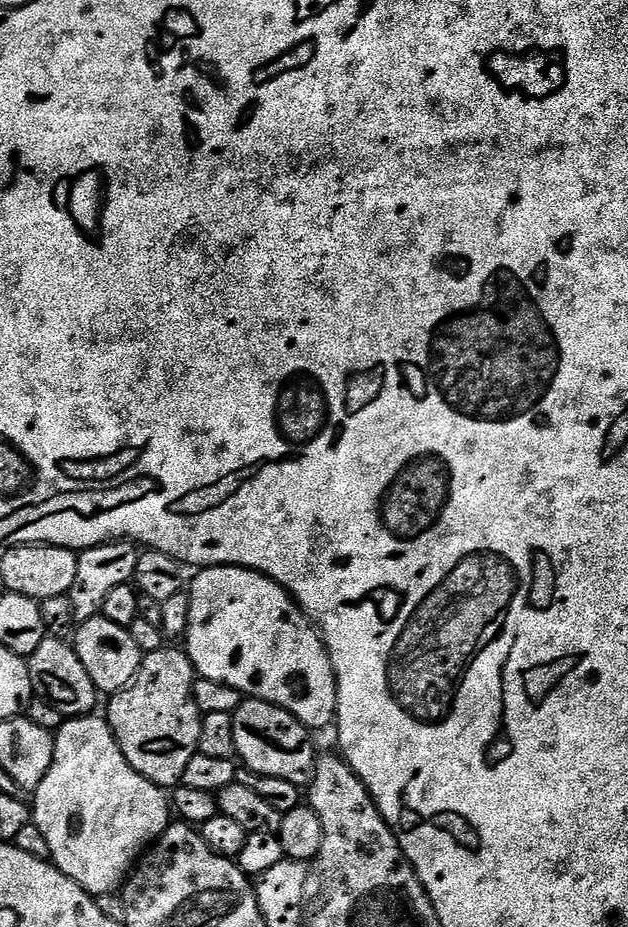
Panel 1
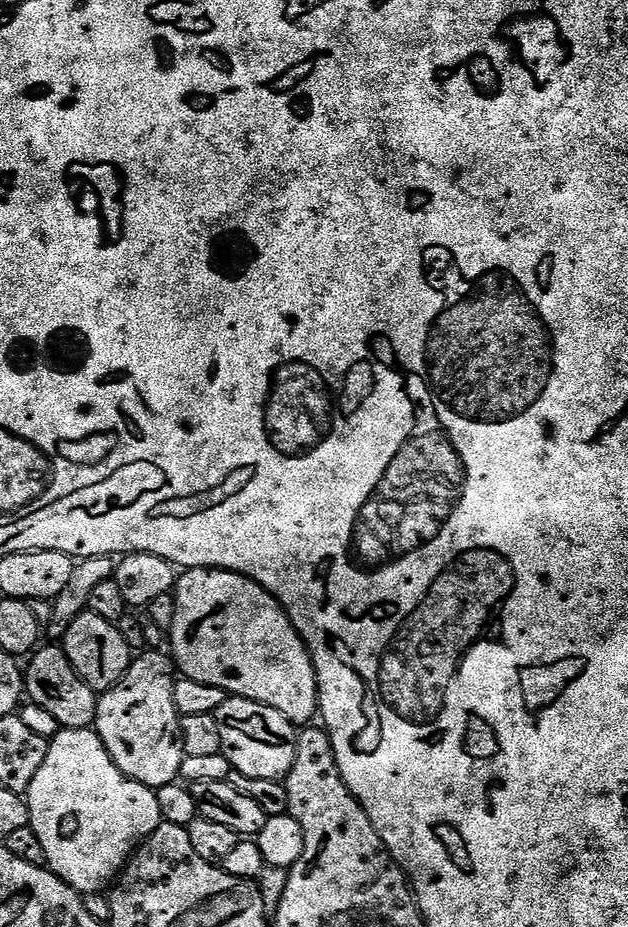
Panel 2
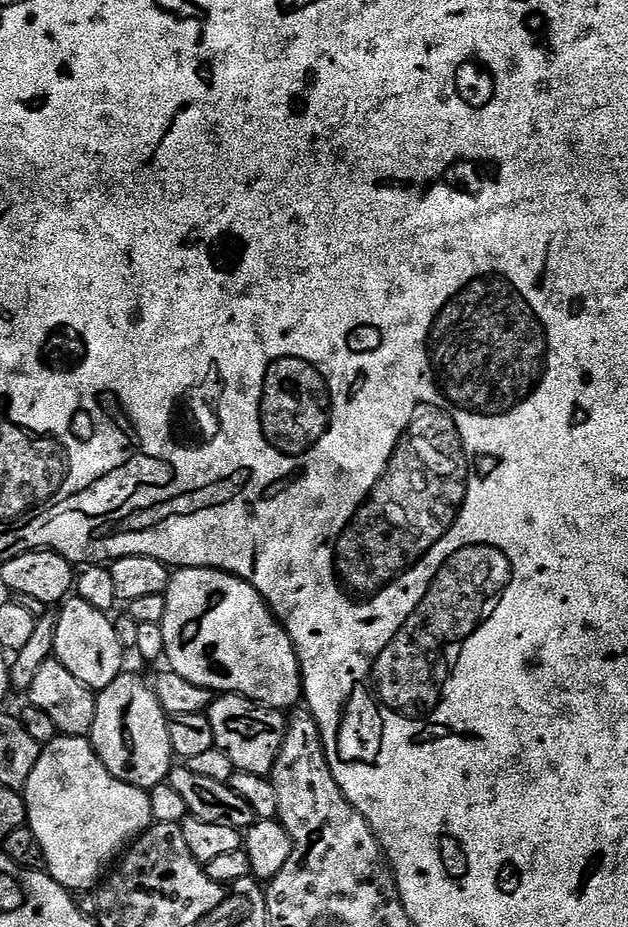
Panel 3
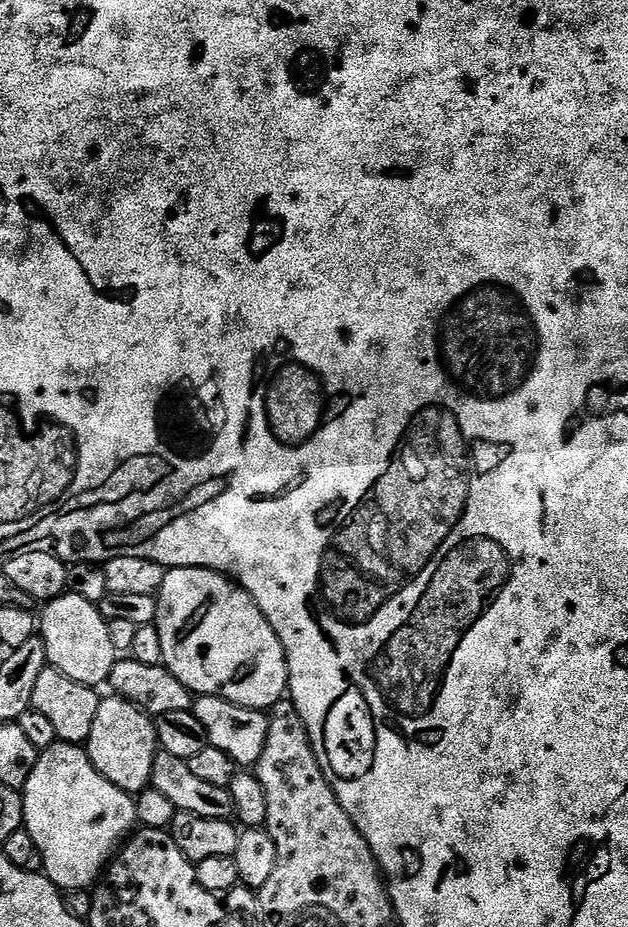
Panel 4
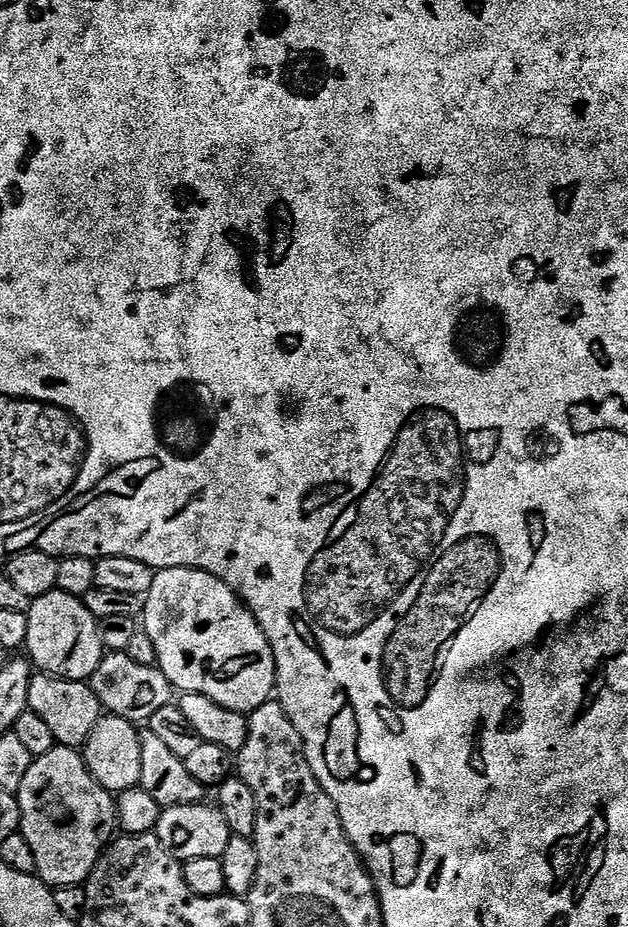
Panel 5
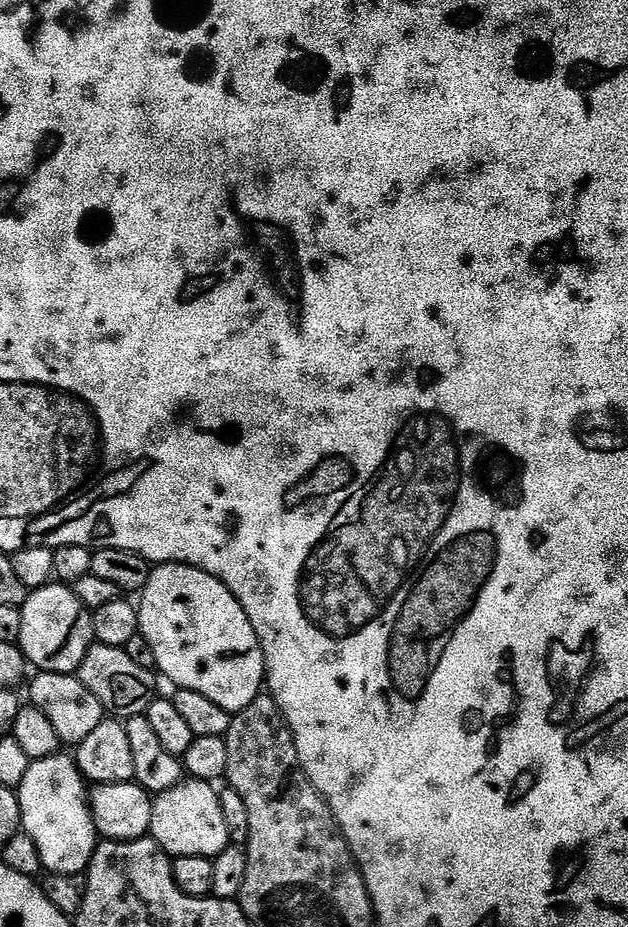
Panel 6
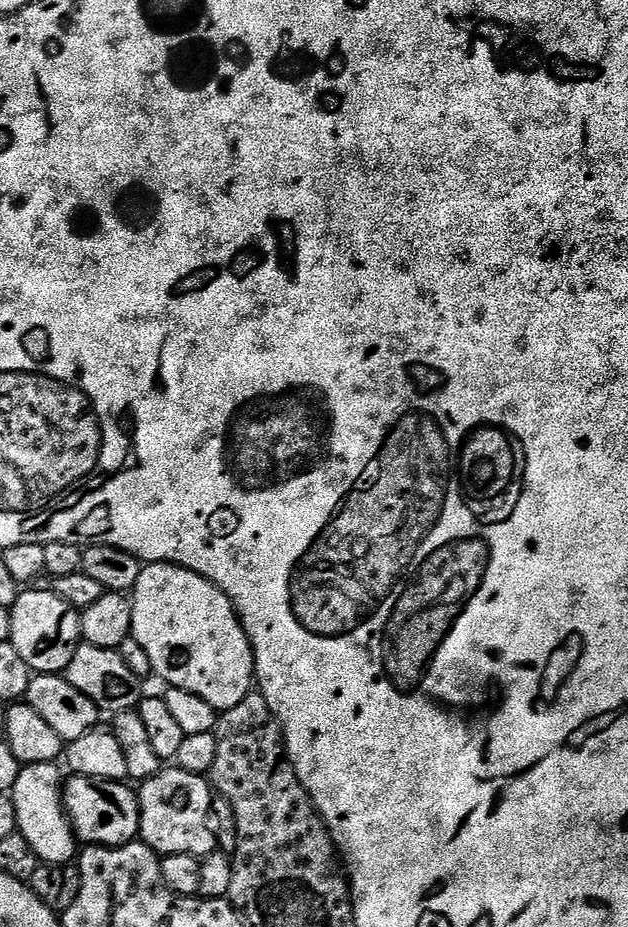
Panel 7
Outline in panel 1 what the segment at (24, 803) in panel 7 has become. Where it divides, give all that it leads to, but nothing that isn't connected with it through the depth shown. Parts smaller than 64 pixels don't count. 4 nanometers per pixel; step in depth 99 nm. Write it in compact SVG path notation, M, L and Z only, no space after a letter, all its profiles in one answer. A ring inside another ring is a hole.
M89 714L68 718L62 727L55 729L54 762L34 794L36 801L30 804L31 819L50 845L51 863L93 898L116 892L127 881L146 849L156 843L170 823L170 800L165 789L151 784L130 766L107 719L98 717Z

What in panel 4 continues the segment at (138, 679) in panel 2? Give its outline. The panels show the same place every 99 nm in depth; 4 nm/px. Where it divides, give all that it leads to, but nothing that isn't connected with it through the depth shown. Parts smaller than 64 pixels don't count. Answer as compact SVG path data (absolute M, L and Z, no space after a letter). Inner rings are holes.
M105 695L98 706L98 714L86 742L86 751L94 770L98 770L102 778L114 782L114 786L118 786L123 792L143 792L151 785L151 771L154 770L158 751L153 717L143 712L137 704L123 700L121 696Z

